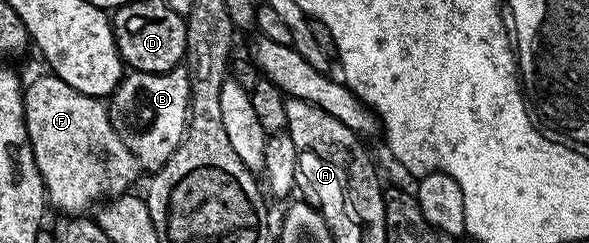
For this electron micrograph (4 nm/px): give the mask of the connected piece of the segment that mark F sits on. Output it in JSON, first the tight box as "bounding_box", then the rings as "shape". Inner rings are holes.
{"bounding_box":[23,72,142,216],"shape":[[[44,72],[41,78],[34,79],[29,86],[27,83],[23,92],[28,143],[32,145],[32,155],[44,181],[46,202],[51,209],[53,206],[54,209],[60,210],[56,212],[64,216],[80,216],[88,212],[88,209],[91,211],[97,204],[103,203],[106,196],[127,194],[135,187],[132,185],[136,182],[136,173],[141,173],[142,167],[126,148],[126,144],[122,144],[112,123],[112,117],[108,115],[107,105],[101,99],[86,96],[78,92],[78,88],[70,88],[66,80],[51,72]]]}

